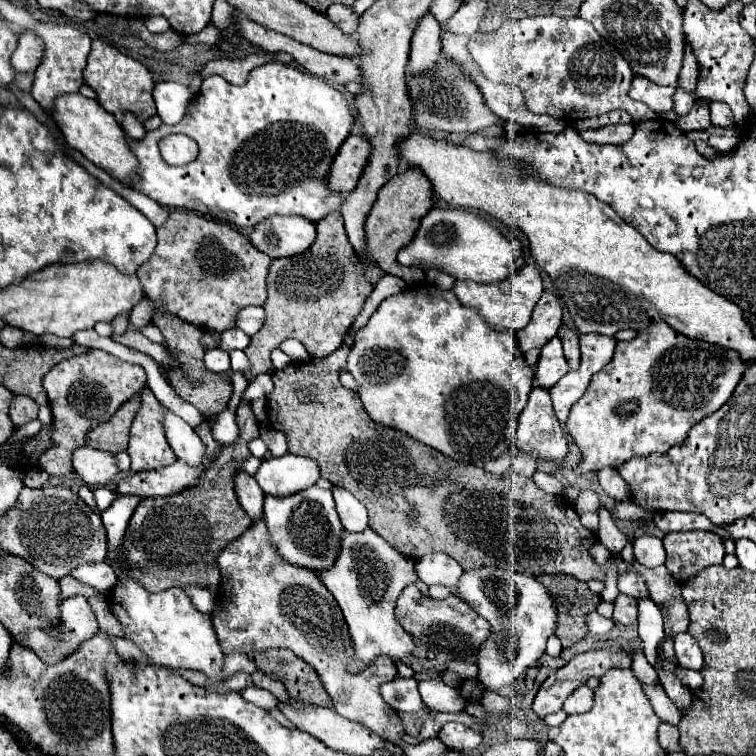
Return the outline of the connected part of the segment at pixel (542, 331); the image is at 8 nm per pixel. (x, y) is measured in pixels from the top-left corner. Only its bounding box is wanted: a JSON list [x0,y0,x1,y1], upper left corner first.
[517,293,561,353]

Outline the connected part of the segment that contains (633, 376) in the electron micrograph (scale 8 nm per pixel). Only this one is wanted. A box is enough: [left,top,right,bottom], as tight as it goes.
[567,321,745,471]

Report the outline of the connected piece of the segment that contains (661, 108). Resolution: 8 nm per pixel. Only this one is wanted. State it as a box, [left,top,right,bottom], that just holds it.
[629,75,673,113]

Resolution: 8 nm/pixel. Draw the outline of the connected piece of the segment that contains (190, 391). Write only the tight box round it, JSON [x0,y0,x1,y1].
[151,311,233,419]

